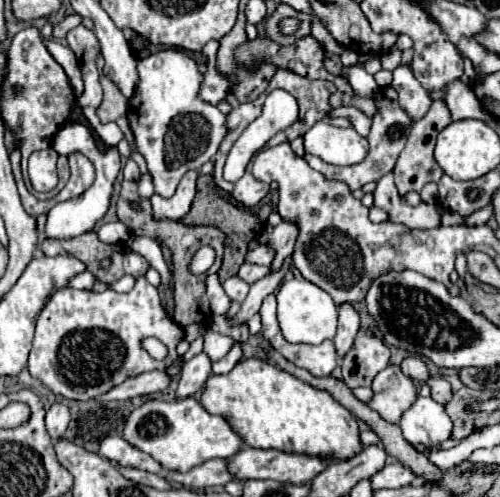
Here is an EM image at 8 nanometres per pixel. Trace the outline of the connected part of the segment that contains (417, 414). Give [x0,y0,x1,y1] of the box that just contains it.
[399,396,453,448]

